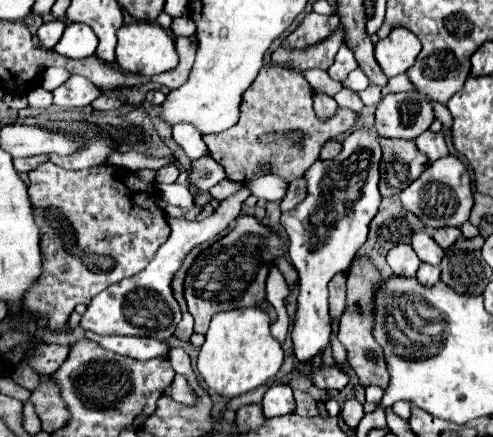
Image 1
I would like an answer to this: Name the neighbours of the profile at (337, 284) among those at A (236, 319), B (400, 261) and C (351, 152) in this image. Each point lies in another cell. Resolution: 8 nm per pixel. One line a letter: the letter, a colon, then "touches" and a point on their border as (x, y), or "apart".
A: apart
B: apart
C: touches (327, 297)

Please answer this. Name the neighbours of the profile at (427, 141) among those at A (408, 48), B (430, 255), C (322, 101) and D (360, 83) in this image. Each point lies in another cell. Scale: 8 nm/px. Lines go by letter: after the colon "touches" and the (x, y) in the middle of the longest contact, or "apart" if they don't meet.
A: apart
B: apart
C: apart
D: apart

